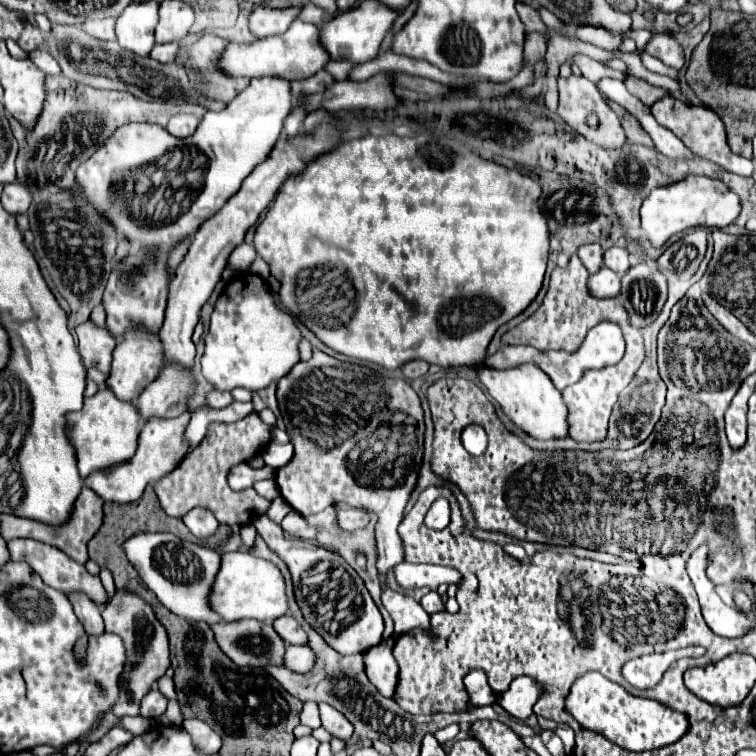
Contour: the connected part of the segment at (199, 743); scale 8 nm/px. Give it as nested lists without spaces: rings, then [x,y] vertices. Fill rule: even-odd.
[[[188,719],[182,723],[182,727],[192,735],[192,741],[196,743],[196,747],[200,747],[200,751],[204,751],[204,753],[218,753],[220,751],[222,737],[204,721]]]

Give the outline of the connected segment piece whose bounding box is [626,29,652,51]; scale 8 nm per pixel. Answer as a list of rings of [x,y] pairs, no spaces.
[[[628,29],[628,31],[626,31],[626,37],[634,39],[634,41],[636,41],[638,51],[642,51],[642,49],[646,47],[646,43],[650,41],[652,33],[650,33],[650,31],[642,31],[642,29]]]

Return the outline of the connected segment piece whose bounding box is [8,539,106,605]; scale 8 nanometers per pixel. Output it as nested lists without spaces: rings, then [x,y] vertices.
[[[12,539],[12,541],[8,541],[8,549],[12,555],[12,561],[26,561],[44,579],[44,583],[48,583],[50,587],[54,587],[62,593],[84,591],[92,601],[96,601],[98,605],[104,605],[106,591],[100,583],[100,577],[90,575],[84,565],[68,559],[68,555],[64,555],[60,549],[46,545],[46,543],[40,543],[40,541],[34,541],[34,539]]]

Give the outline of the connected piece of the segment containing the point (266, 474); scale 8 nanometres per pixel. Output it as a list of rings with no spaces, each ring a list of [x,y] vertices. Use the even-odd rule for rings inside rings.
[[[240,463],[230,471],[228,481],[230,481],[232,489],[242,491],[242,489],[252,487],[260,479],[274,479],[274,475],[276,475],[276,469],[272,469],[272,467],[264,465],[264,467],[256,469],[256,467],[250,467],[248,463]]]

